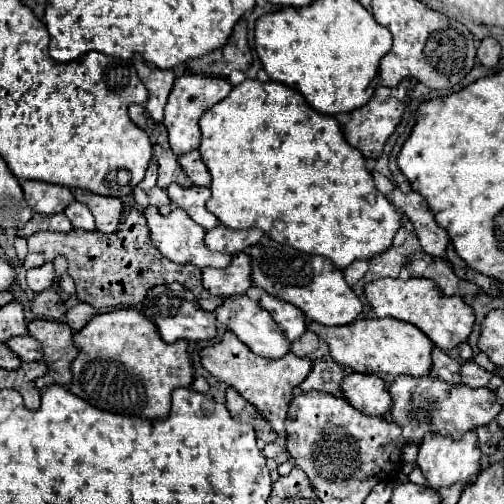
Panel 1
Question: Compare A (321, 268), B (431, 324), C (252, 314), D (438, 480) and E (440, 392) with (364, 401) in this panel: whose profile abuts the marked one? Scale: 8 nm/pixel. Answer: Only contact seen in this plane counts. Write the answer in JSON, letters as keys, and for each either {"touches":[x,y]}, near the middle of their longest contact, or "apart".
{"A":"apart","B":"apart","C":"apart","D":"apart","E":{"touches":[390,400]}}

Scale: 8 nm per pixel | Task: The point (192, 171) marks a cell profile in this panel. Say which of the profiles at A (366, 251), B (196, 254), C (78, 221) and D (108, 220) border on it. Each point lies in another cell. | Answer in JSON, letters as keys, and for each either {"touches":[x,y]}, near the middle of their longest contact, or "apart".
{"A":{"touches":[205,166]},"B":"apart","C":"apart","D":"apart"}

